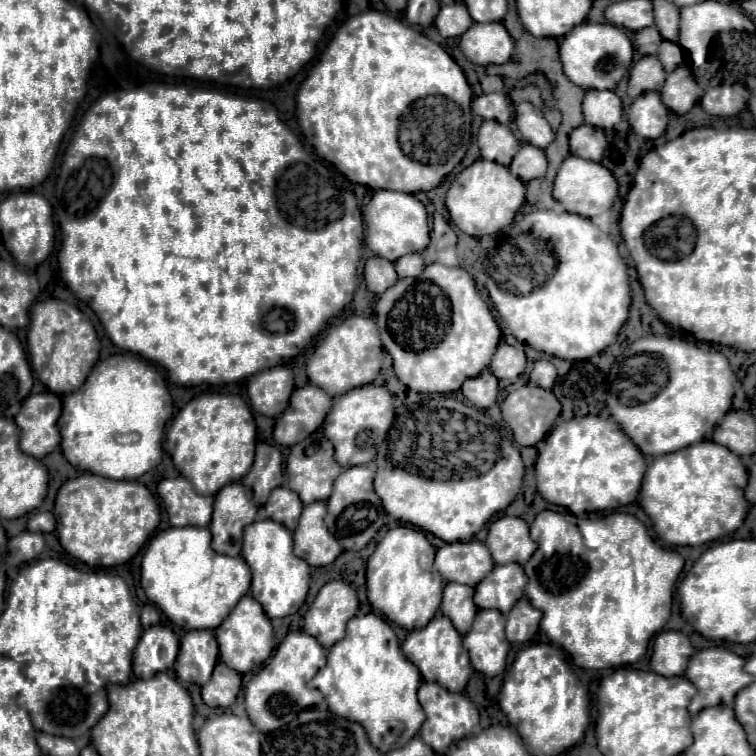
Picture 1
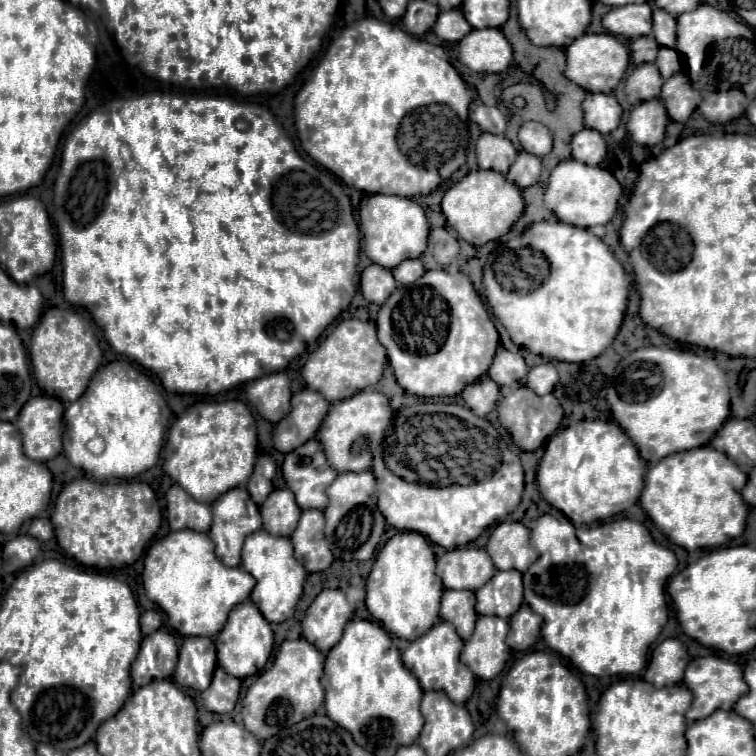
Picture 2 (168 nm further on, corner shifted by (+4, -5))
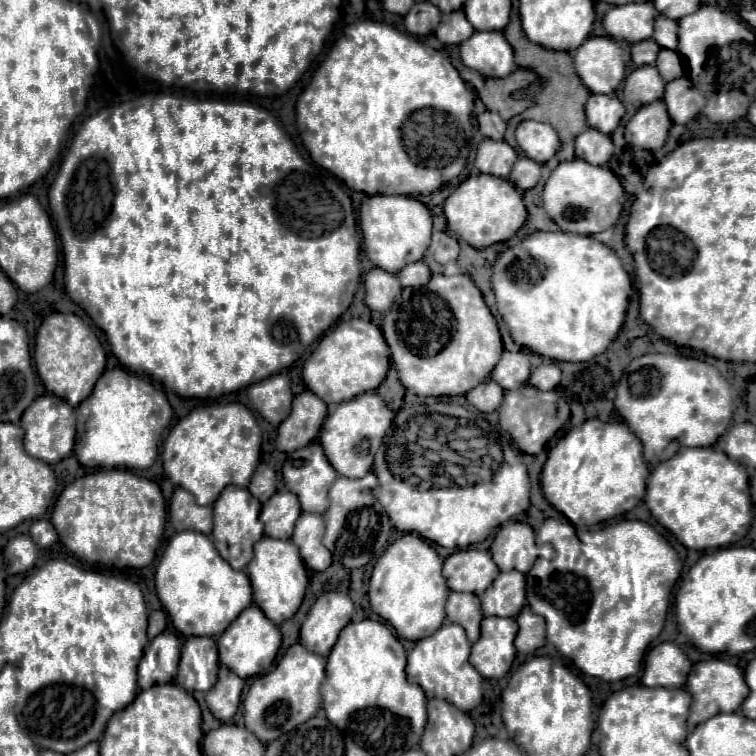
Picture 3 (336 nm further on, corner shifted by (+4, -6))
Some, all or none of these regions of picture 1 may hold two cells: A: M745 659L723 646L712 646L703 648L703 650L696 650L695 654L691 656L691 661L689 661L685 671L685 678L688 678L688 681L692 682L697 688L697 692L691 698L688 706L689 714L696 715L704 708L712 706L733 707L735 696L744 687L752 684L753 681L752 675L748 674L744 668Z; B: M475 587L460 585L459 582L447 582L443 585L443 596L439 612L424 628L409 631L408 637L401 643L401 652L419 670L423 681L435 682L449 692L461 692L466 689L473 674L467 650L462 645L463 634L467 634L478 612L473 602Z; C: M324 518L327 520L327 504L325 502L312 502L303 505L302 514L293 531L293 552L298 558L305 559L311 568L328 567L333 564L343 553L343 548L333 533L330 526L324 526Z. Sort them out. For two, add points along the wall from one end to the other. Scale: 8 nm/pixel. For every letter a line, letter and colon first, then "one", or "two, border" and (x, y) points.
A: one
B: two, border (439, 612), (447, 616), (462, 635)
C: one

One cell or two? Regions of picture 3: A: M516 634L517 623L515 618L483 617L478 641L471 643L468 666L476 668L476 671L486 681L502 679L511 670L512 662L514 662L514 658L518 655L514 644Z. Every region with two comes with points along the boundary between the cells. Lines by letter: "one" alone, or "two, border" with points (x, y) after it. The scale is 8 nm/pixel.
A: one

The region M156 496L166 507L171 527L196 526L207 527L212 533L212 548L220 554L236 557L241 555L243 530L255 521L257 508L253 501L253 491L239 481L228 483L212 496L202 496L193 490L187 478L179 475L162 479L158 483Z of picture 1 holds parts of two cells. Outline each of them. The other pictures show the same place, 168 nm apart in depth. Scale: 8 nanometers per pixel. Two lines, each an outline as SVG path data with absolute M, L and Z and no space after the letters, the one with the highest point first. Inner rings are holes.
M182 475L162 479L157 488L156 496L166 507L171 527L209 526L215 497L196 493Z
M239 481L228 483L215 494L213 514L207 528L212 533L212 548L220 554L241 555L243 530L255 521L257 508L253 491Z

